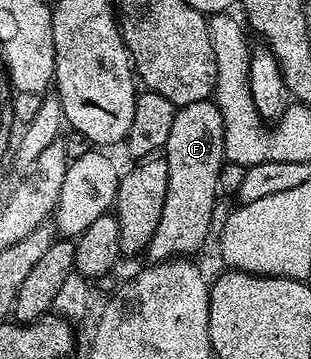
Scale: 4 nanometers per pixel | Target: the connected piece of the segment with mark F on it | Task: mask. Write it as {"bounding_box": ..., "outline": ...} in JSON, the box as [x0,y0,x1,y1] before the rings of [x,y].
{"bounding_box":[145,100,225,262],"outline":[[[214,100],[198,101],[178,106],[175,110],[173,128],[169,131],[165,150],[171,189],[165,191],[165,211],[161,211],[161,219],[157,223],[157,231],[153,231],[153,239],[148,243],[145,257],[148,262],[187,259],[207,241],[211,233],[211,220],[215,217],[215,200],[221,197],[219,192],[219,176],[225,164],[223,155],[223,116]]]}

